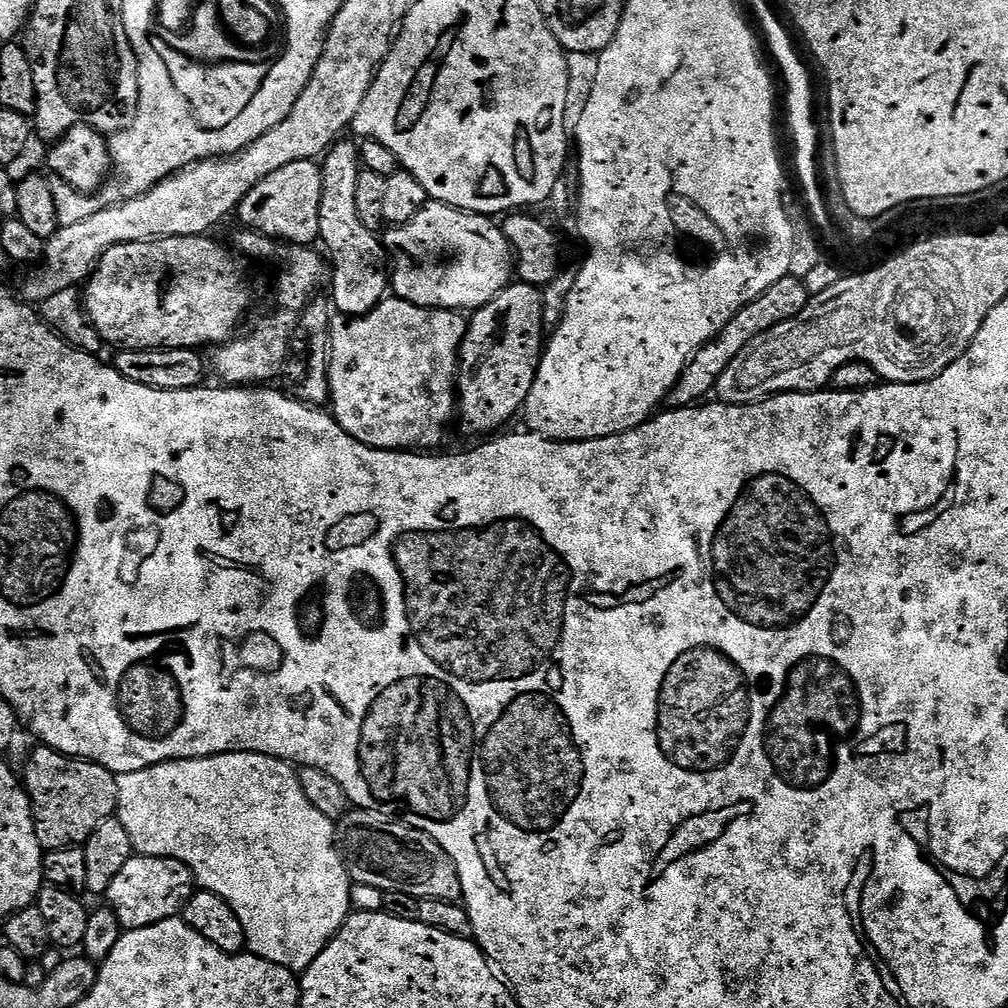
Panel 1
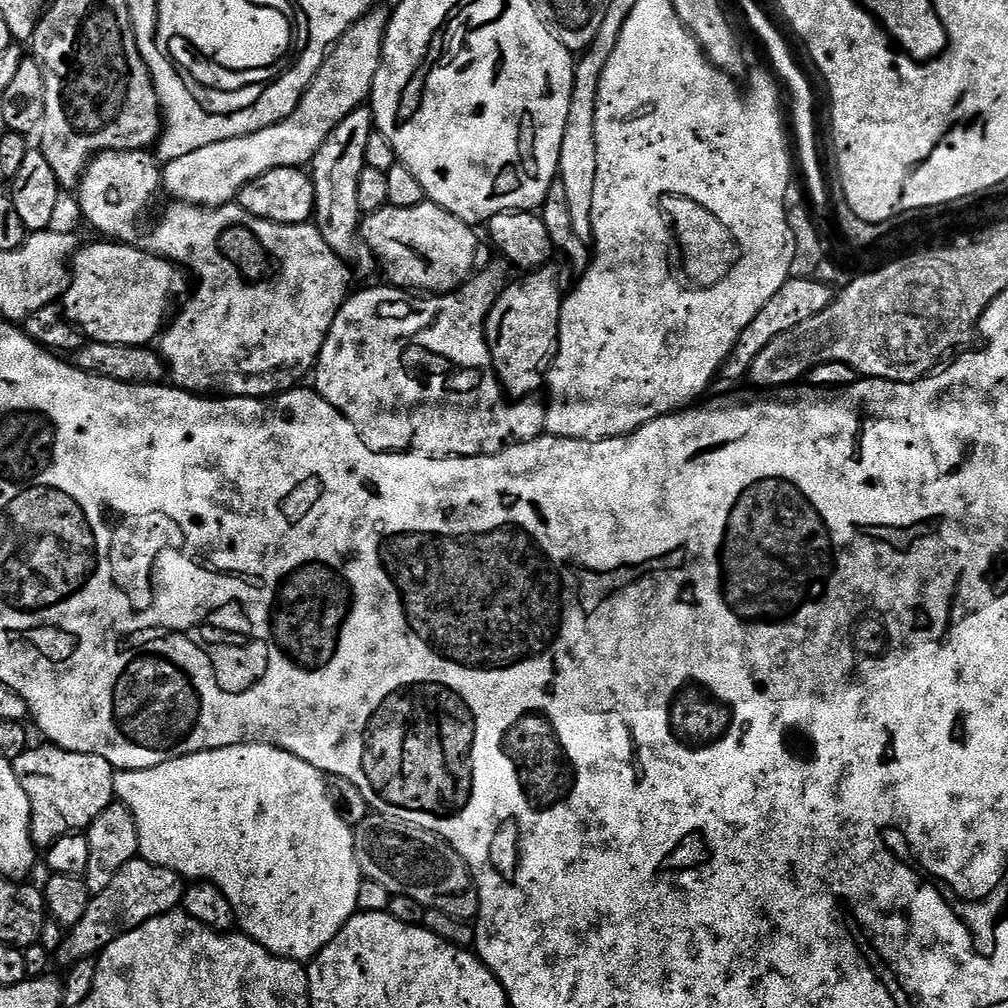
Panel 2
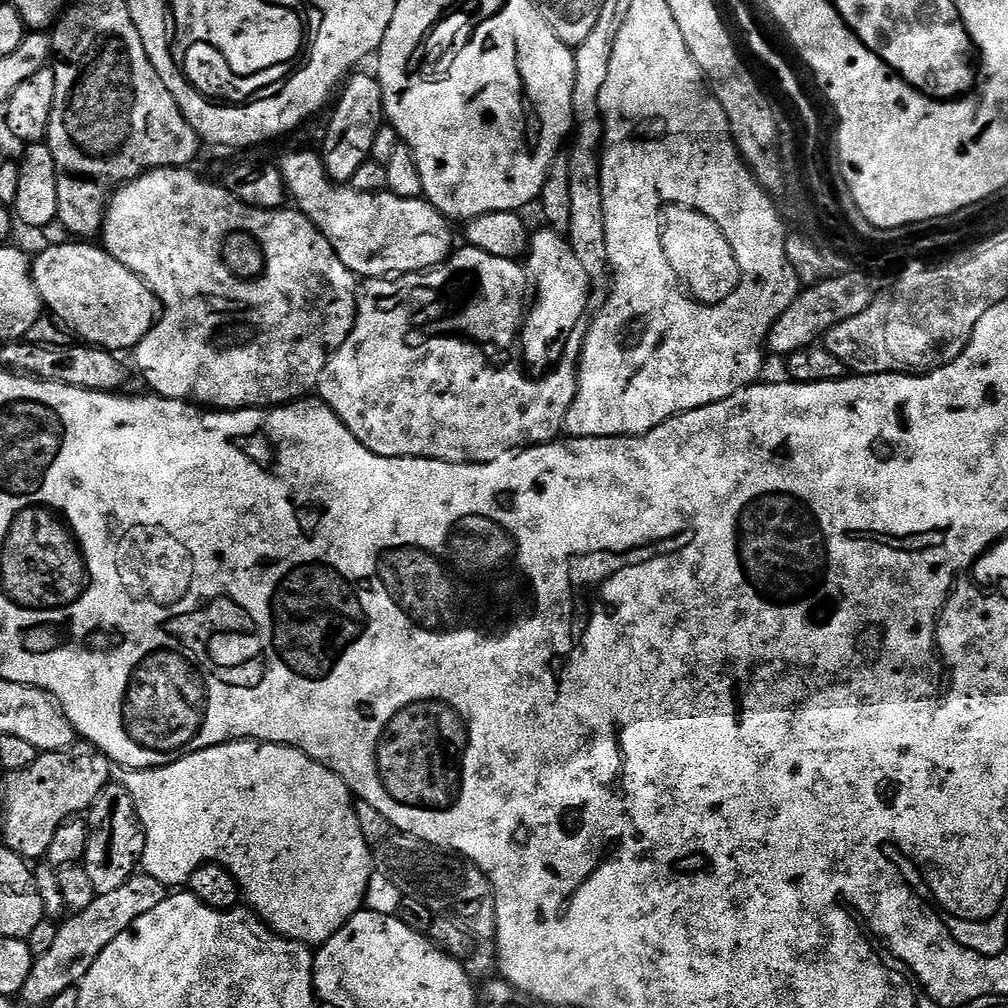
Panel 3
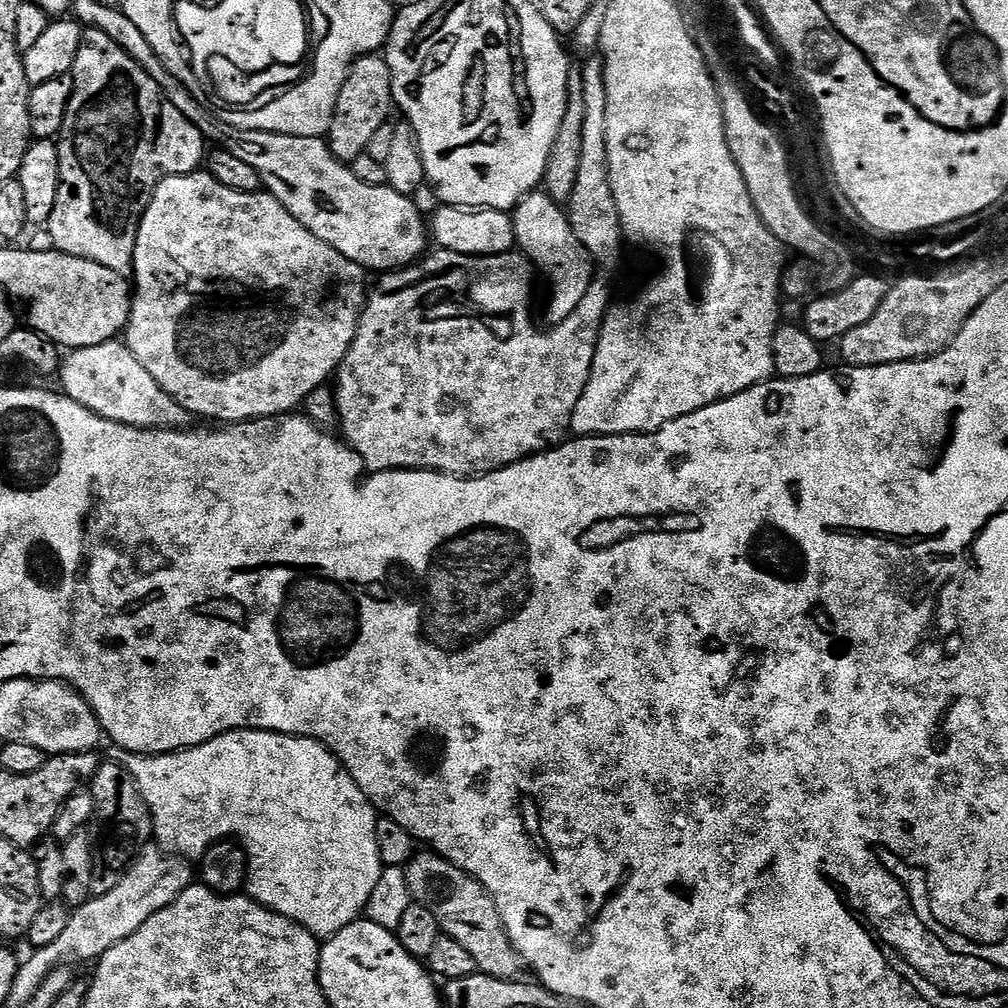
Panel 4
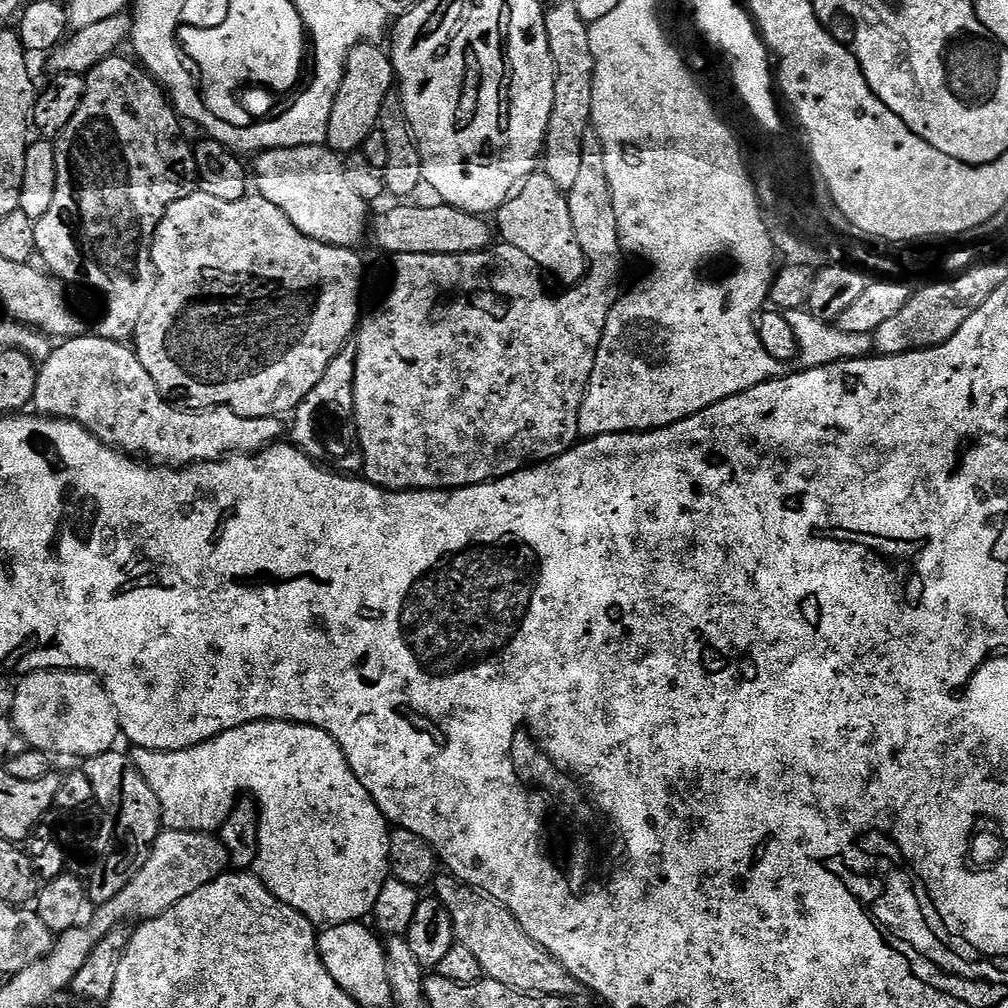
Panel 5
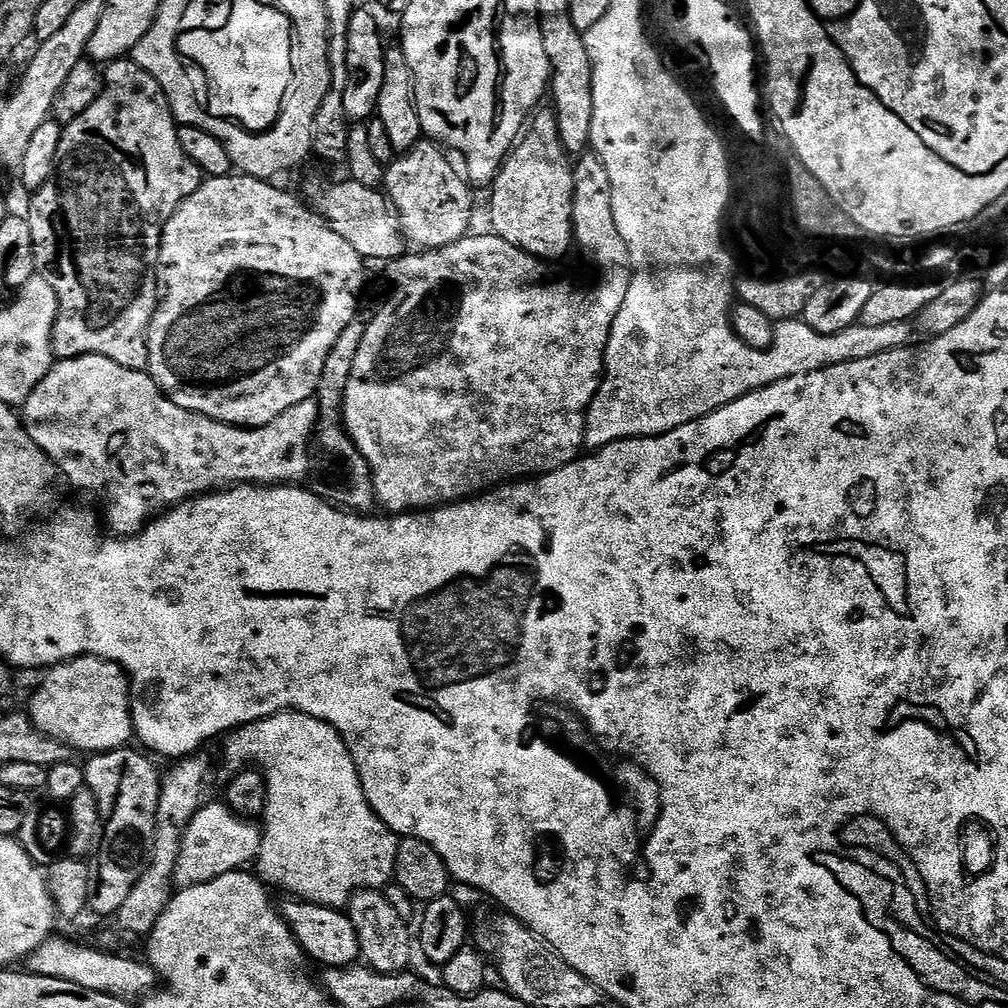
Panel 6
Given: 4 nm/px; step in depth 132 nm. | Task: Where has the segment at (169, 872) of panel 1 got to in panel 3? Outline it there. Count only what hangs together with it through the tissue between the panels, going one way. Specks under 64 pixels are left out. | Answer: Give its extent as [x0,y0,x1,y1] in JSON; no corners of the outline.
[22,874,166,1005]

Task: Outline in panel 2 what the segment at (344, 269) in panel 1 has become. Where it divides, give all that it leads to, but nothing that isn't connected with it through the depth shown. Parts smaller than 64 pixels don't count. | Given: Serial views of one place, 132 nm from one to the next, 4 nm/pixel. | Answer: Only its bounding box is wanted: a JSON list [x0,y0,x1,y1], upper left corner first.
[310,107,377,281]

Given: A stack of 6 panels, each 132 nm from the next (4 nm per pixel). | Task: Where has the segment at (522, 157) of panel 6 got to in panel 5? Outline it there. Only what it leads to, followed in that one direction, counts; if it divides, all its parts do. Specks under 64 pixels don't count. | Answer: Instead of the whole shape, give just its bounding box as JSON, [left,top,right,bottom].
[494,170,586,282]

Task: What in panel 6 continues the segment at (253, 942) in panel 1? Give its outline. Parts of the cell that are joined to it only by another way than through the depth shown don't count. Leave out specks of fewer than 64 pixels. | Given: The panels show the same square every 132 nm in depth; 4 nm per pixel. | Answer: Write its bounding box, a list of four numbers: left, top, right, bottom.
[224,712,400,910]

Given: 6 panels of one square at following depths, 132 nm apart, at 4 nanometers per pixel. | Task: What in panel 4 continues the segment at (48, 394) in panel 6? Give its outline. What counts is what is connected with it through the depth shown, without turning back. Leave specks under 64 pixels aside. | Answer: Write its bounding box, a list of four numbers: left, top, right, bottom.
[59,340,173,428]

